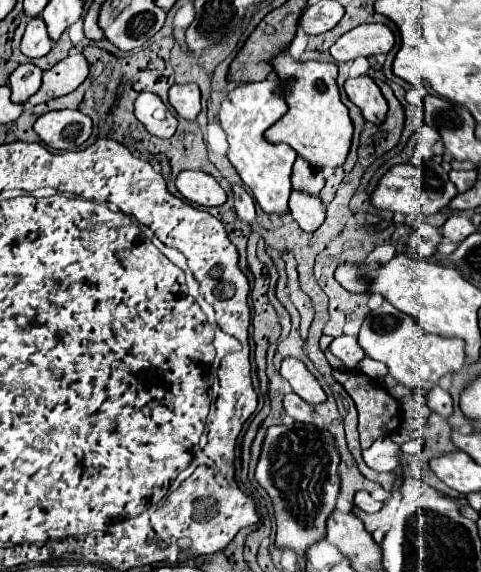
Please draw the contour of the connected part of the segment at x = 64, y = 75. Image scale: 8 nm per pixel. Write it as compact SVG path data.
M70 53L66 59L56 63L50 71L44 73L40 91L28 99L28 105L34 107L38 103L46 103L50 99L62 97L78 89L88 77L88 61L82 53Z

